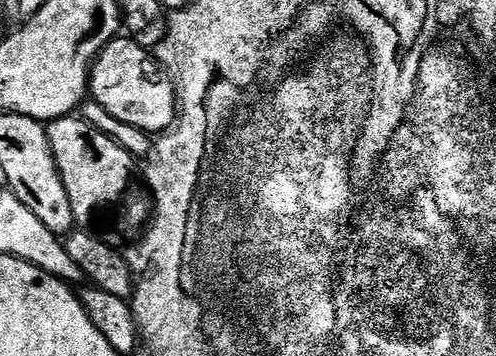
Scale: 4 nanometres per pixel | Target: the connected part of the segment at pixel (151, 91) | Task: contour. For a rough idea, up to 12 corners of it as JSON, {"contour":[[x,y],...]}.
{"contour":[[116,37],[89,95],[148,133],[177,122],[177,88],[159,60]]}

